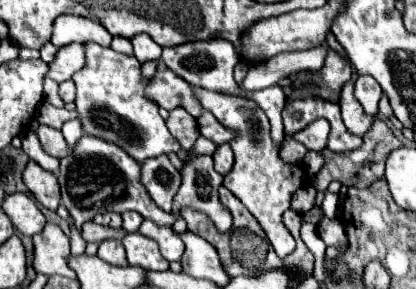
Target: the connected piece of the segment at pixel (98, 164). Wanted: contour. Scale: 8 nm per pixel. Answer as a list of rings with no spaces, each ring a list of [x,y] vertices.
[[[82,136],[76,142],[74,152],[60,162],[58,182],[62,190],[62,204],[74,218],[78,232],[82,232],[84,222],[90,222],[100,212],[122,214],[126,210],[136,210],[138,214],[156,224],[174,224],[174,216],[160,210],[142,186],[140,164],[116,144],[108,144],[106,140],[100,140],[96,136]]]

